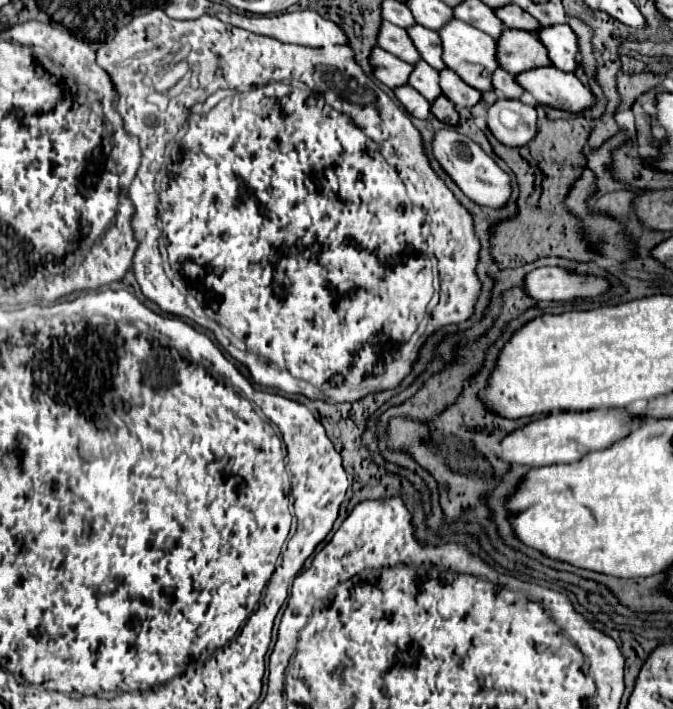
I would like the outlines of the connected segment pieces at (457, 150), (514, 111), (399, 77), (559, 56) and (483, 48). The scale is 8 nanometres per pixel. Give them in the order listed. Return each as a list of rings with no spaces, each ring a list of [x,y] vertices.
[[[445,127],[435,131],[433,135],[433,157],[439,161],[441,169],[457,183],[457,187],[475,203],[487,205],[487,207],[503,207],[505,201],[511,195],[511,183],[509,175],[497,167],[497,163],[483,153],[483,149],[471,141],[469,137],[461,135],[453,127]]]
[[[499,99],[489,109],[487,125],[503,145],[521,147],[537,133],[537,111],[521,99]]]
[[[379,47],[371,49],[371,65],[373,65],[375,79],[379,79],[381,83],[385,83],[391,89],[405,85],[409,73],[413,69],[413,65],[401,61],[399,57],[395,57]]]
[[[563,23],[563,25],[549,25],[549,27],[541,27],[535,31],[539,41],[547,47],[551,63],[557,69],[563,71],[575,71],[577,63],[573,61],[573,51],[579,49],[577,45],[577,37],[573,33],[573,29]]]
[[[459,19],[447,21],[437,33],[439,33],[441,45],[443,45],[443,63],[449,69],[453,69],[467,85],[471,85],[479,91],[491,91],[491,73],[497,69],[495,39]]]

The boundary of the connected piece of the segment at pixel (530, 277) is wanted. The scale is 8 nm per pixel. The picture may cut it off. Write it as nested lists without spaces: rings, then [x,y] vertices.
[[[559,267],[533,269],[523,279],[523,291],[535,301],[569,301],[575,297],[595,297],[605,293],[607,279],[581,277]]]

